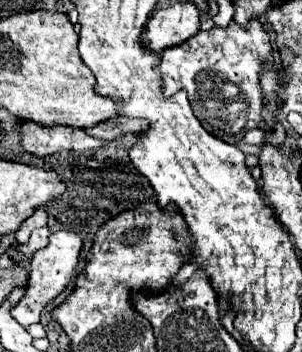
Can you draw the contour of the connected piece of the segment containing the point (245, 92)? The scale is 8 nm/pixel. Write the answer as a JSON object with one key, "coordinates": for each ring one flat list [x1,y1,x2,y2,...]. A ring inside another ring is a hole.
{"coordinates":[[251,18,245,26,231,20,225,28,213,26,211,30,197,32,181,46,169,46,169,50,161,54,157,70,163,80,165,96,185,88,191,108,203,128,229,144,237,144,251,128,269,130,263,120,259,70,263,62,271,60,271,36,265,32,259,18]]}

